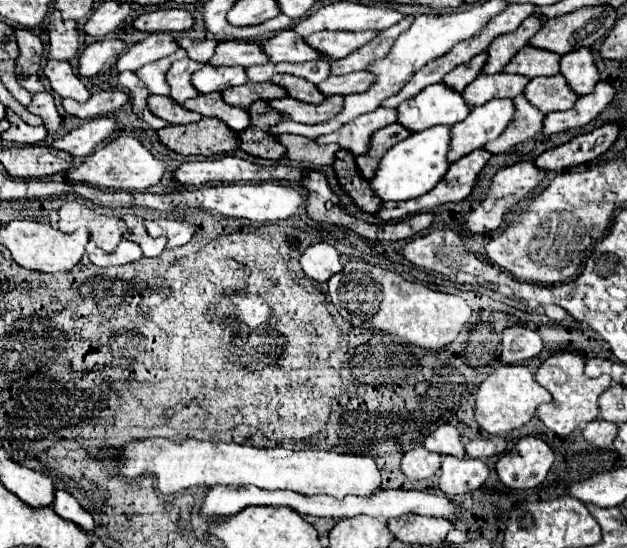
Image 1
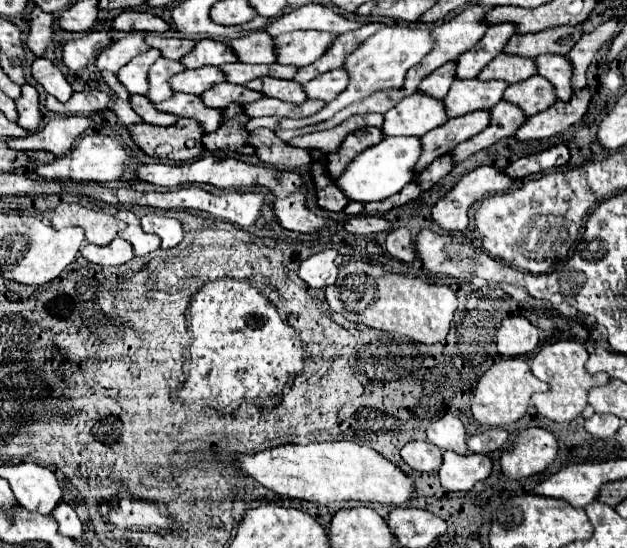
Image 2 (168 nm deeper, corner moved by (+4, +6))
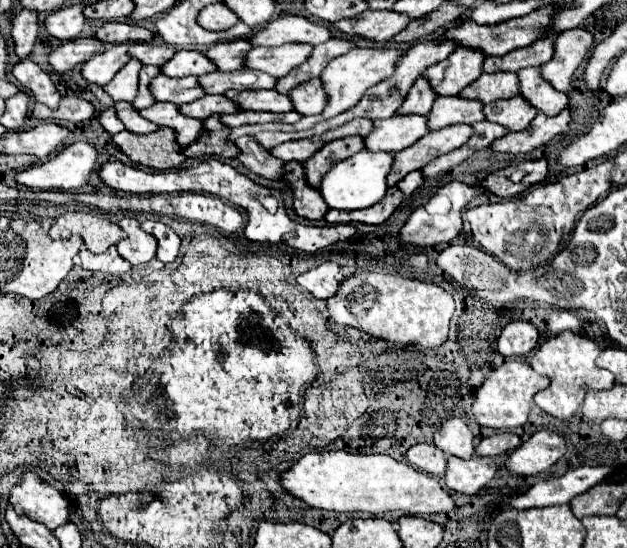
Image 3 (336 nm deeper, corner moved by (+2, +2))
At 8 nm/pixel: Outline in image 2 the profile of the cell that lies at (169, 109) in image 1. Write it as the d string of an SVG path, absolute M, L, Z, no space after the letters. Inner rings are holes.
M131 95L131 107L143 119L143 123L159 125L159 127L169 127L169 125L175 125L177 123L177 117L175 115L157 111L155 105L151 105L149 99L145 99L145 95Z

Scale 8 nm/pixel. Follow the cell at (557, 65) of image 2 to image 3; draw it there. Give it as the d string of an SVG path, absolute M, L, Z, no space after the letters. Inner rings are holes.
M539 67L519 71L519 81L521 81L521 95L545 115L559 115L565 107L569 107L567 93L549 87L549 83L539 75Z

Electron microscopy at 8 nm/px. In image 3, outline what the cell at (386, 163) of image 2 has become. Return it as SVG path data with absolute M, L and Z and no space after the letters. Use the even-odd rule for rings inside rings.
M363 149L361 153L337 163L323 177L319 191L331 209L353 211L353 209L371 207L373 203L379 203L379 199L383 199L383 195L387 193L387 175L391 171L391 163L393 163L393 153L373 153Z

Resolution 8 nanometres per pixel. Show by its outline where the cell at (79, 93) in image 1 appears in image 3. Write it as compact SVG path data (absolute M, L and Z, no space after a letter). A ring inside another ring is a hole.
M23 59L19 61L17 65L13 65L11 73L15 75L15 79L27 89L33 93L35 101L39 103L45 103L49 105L51 109L55 109L61 101L61 93L57 91L55 83L51 81L49 73L45 73L37 63L29 61L29 59Z

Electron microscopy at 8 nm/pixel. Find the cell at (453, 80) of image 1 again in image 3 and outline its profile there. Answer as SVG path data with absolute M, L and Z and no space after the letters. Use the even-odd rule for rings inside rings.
M419 77L407 99L403 101L403 105L399 107L399 113L419 113L419 115L429 115L431 113L431 107L435 103L435 89L431 87L431 83L427 83L427 79Z

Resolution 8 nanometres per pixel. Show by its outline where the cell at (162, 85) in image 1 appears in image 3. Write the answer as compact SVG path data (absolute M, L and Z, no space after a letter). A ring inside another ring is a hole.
M131 59L127 63L127 67L123 67L107 85L105 91L109 91L109 95L115 101L131 101L135 99L135 89L139 89L139 71L143 69L143 65L137 59Z

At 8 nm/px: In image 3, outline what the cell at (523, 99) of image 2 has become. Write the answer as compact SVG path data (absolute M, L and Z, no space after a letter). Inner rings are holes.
M521 95L511 97L511 99L499 99L495 103L487 103L483 111L487 119L491 119L493 123L505 125L509 131L525 129L539 113L535 111L535 107L531 107L531 103L521 99Z

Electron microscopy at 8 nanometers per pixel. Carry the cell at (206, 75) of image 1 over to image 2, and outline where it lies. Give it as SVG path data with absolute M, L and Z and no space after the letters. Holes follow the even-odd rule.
M203 67L203 69L185 69L177 75L173 75L169 79L169 85L173 91L181 91L181 93L191 93L191 95L201 95L207 89L211 89L213 85L221 83L225 77L221 75L219 69L215 67Z

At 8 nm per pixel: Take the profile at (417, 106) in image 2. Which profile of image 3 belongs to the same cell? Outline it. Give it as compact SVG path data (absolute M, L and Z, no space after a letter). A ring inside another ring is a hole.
M393 115L391 119L377 119L373 131L365 137L369 151L397 153L411 147L429 133L425 115Z

